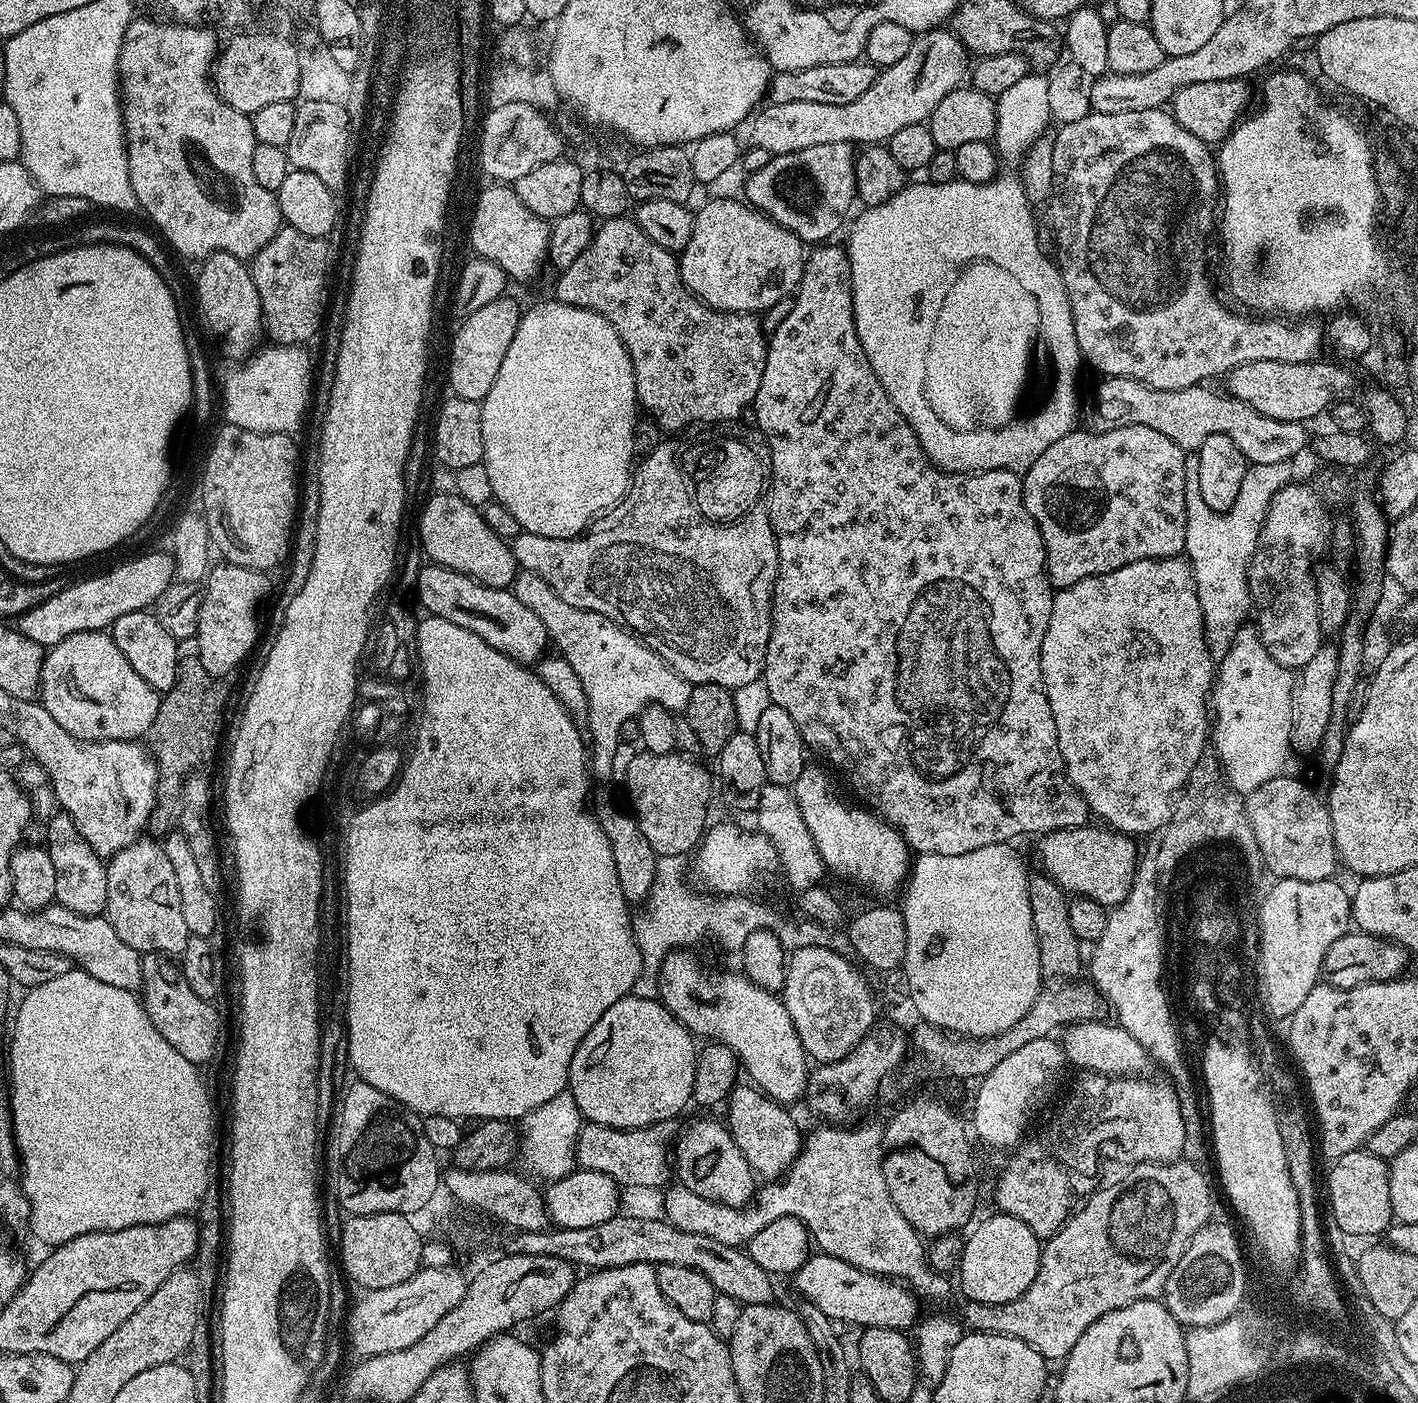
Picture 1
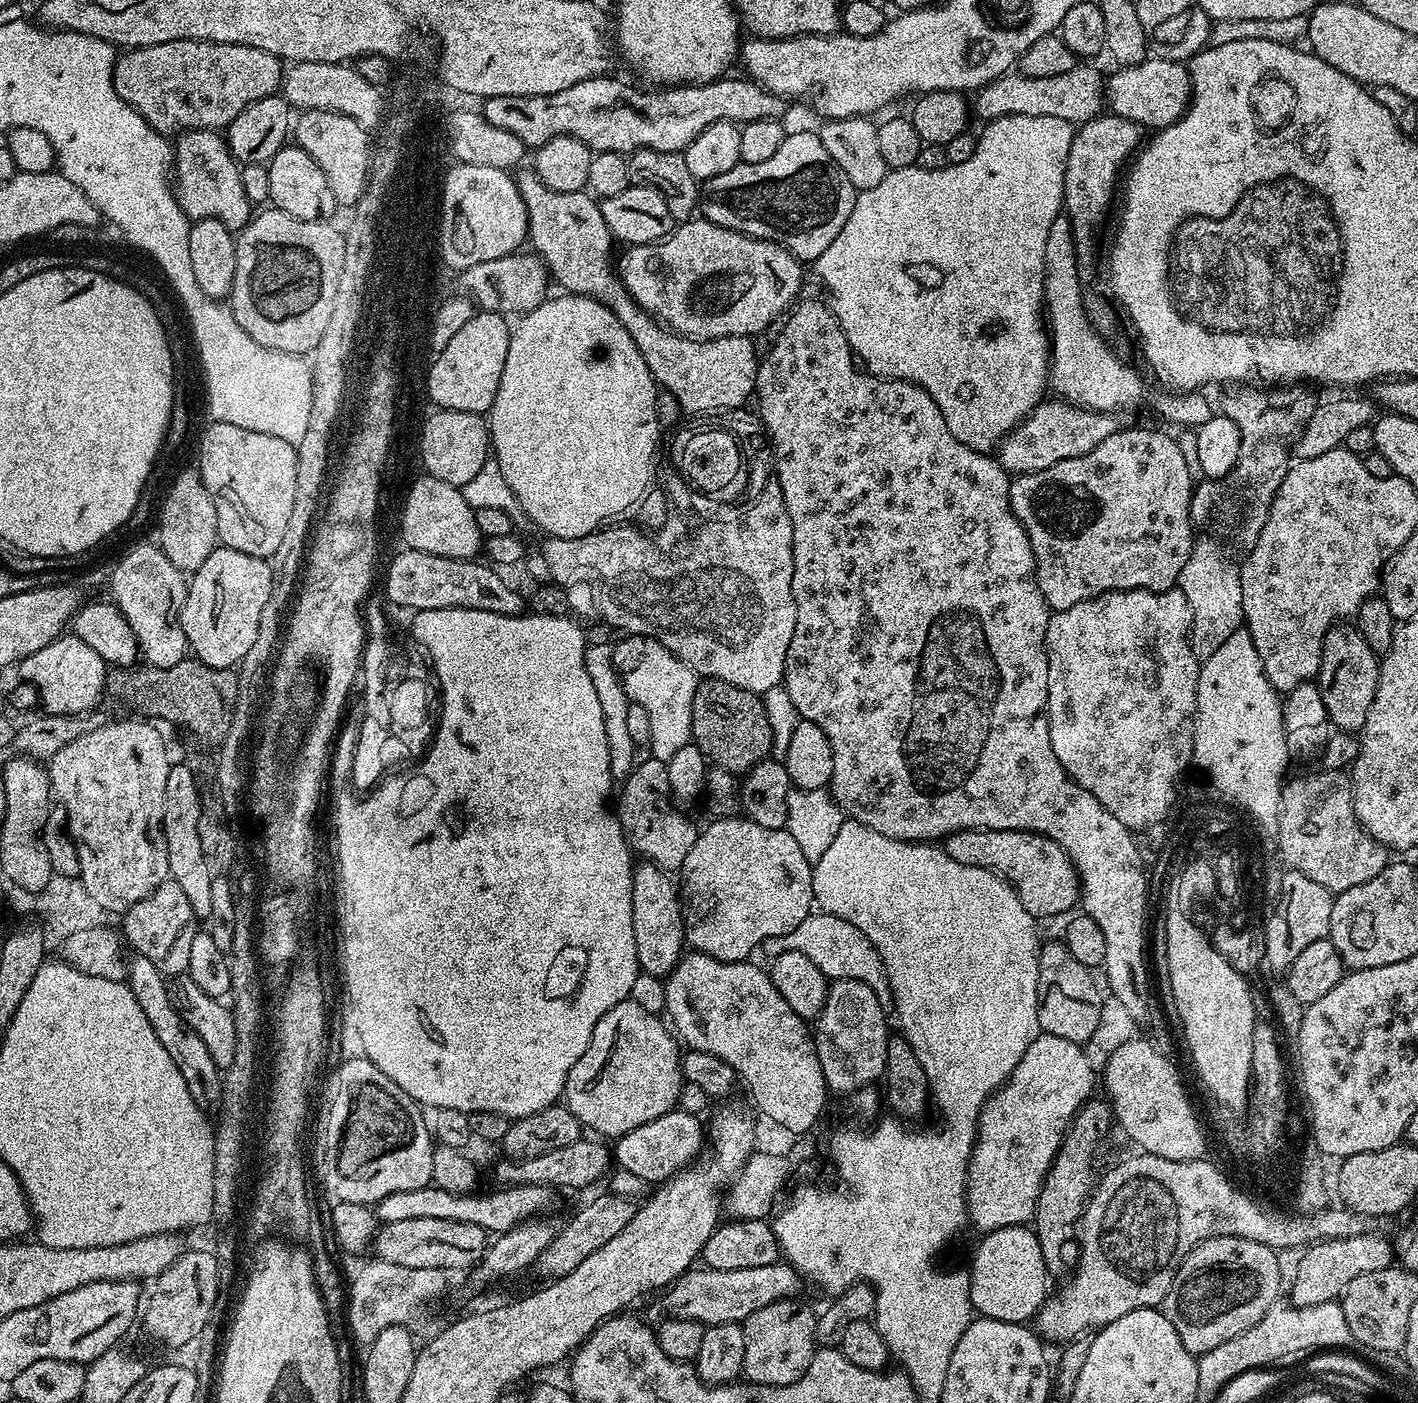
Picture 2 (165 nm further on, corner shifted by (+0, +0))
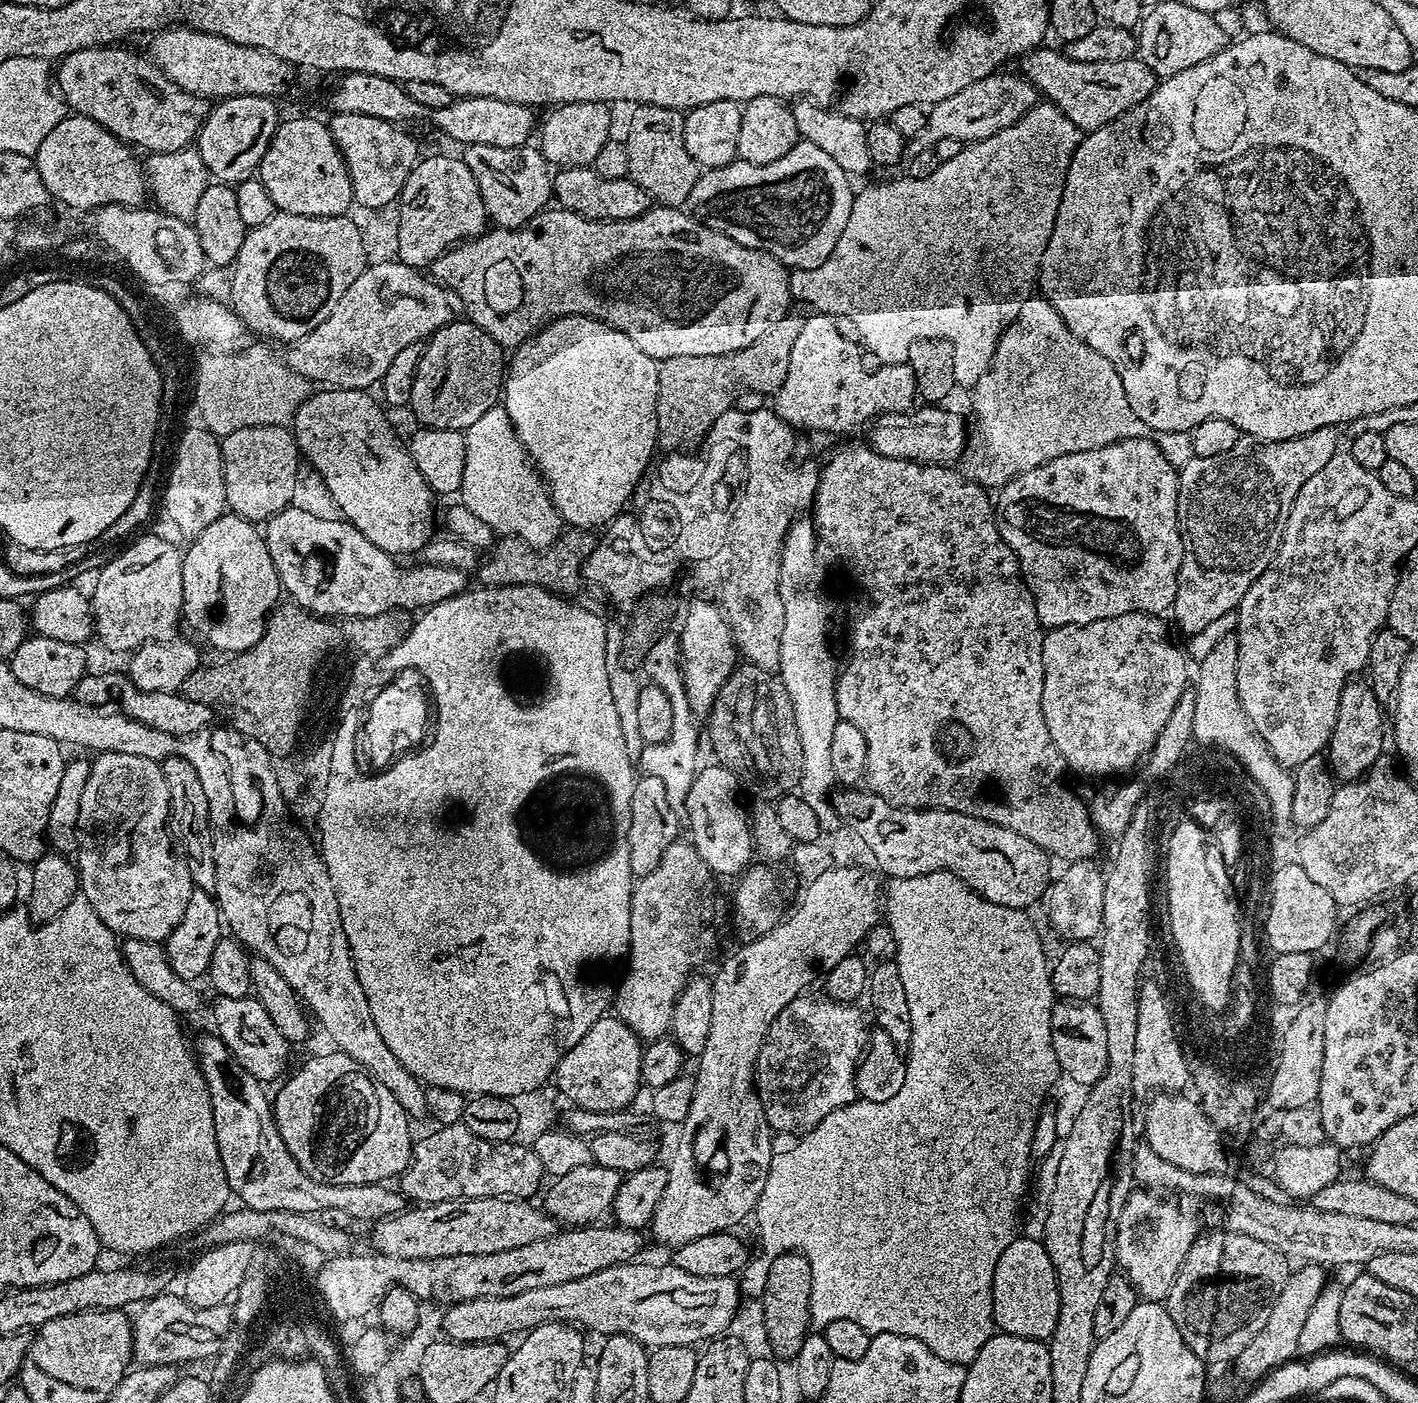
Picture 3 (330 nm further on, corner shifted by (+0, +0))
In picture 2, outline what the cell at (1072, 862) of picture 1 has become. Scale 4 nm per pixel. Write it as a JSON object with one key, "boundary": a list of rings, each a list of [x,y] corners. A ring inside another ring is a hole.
{"boundary":[[[962,830],[952,832],[942,841],[944,853],[954,862],[962,862],[962,866],[978,866],[1001,876],[1018,894],[1022,906],[1031,916],[1043,918],[1043,916],[1060,916],[1063,912],[1071,913],[1072,907],[1079,905],[1082,900],[1080,887],[1080,875],[1076,873],[1076,866],[1071,858],[1054,842],[1045,836],[1039,836],[1037,832],[1019,832],[1018,830]]]}

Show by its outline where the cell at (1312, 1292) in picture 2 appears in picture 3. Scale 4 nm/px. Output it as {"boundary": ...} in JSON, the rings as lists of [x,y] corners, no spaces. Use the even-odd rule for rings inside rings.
{"boundary":[[[1301,1263],[1300,1268],[1289,1275],[1286,1286],[1282,1286],[1282,1294],[1274,1298],[1274,1306],[1270,1310],[1270,1318],[1266,1318],[1266,1326],[1258,1330],[1246,1350],[1234,1362],[1236,1376],[1240,1380],[1259,1382],[1278,1366],[1288,1363],[1298,1353],[1298,1337],[1302,1335],[1302,1326],[1306,1323],[1306,1314],[1320,1300],[1326,1283],[1326,1270],[1320,1264]]]}

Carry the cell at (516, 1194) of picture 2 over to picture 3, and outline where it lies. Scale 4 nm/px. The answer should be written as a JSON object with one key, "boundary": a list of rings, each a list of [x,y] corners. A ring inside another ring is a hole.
{"boundary":[[[209,1034],[198,1037],[194,1040],[194,1055],[204,1071],[206,1086],[210,1090],[210,1104],[214,1110],[212,1136],[218,1142],[222,1170],[226,1170],[228,1187],[235,1195],[236,1192],[240,1195],[239,1203],[243,1207],[307,1214],[319,1214],[322,1210],[346,1210],[353,1222],[385,1220],[387,1216],[397,1216],[405,1210],[404,1193],[387,1183],[330,1184],[306,1174],[306,1170],[298,1166],[294,1154],[286,1150],[282,1134],[278,1134],[269,1093],[268,1096],[264,1093],[265,1085],[236,1061],[220,1036]]]}

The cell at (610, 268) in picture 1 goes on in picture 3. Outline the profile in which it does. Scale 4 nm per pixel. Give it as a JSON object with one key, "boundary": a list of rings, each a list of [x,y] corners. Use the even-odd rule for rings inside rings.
{"boundary":[[[470,144],[463,149],[462,158],[466,166],[470,166],[474,182],[478,182],[478,190],[482,194],[489,221],[495,227],[520,228],[549,207],[553,199],[553,173],[539,147],[507,148]]]}

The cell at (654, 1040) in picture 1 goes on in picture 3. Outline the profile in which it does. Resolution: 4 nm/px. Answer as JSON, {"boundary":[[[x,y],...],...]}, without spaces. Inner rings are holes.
{"boundary":[[[605,1014],[601,1020],[594,1022],[590,1030],[586,1030],[586,1038],[578,1042],[571,1050],[560,1057],[554,1073],[554,1084],[561,1097],[568,1099],[569,1105],[585,1108],[588,1111],[610,1112],[618,1111],[631,1105],[637,1098],[636,1091],[642,1088],[640,1071],[644,1050],[642,1040],[639,1040],[637,1029],[623,1024],[619,1016]]]}

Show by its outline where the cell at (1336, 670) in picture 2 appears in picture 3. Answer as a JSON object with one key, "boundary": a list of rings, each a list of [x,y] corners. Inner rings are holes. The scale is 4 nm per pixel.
{"boundary":[[[1353,678],[1342,690],[1342,698],[1338,698],[1338,718],[1326,749],[1328,765],[1337,781],[1359,780],[1381,759],[1384,740],[1386,744],[1386,712],[1384,716],[1380,708],[1383,708],[1382,701],[1374,694],[1367,679]]]}

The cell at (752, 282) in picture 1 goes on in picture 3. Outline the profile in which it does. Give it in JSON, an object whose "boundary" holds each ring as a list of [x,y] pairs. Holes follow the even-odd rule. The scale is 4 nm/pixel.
{"boundary":[[[559,206],[549,207],[539,212],[533,220],[520,228],[498,228],[485,230],[479,236],[461,242],[455,248],[448,249],[430,266],[430,272],[458,301],[459,307],[464,307],[467,319],[482,329],[494,342],[504,350],[515,350],[531,336],[535,336],[541,328],[557,320],[560,316],[589,316],[617,328],[642,354],[650,354],[650,358],[657,362],[668,358],[686,358],[687,356],[725,356],[731,352],[742,350],[750,346],[750,342],[758,342],[766,330],[770,330],[781,318],[789,315],[788,304],[793,303],[792,291],[788,285],[789,269],[780,263],[778,258],[766,254],[762,250],[754,250],[750,246],[742,246],[734,242],[734,238],[726,238],[718,230],[708,228],[700,223],[695,216],[679,208],[649,207],[638,218],[629,220],[587,220],[573,212],[567,212]]]}

